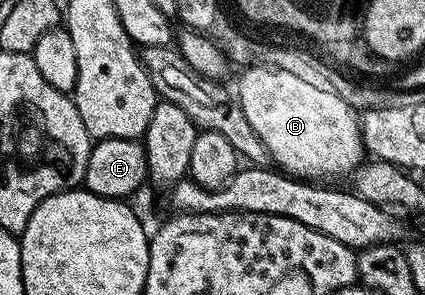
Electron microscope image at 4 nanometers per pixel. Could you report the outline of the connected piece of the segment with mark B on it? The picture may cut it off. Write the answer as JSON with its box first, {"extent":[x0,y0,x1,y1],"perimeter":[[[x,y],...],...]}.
{"extent":[237,64,364,180],"perimeter":[[[261,64],[243,69],[241,74],[237,97],[242,111],[244,116],[248,116],[248,124],[256,128],[256,136],[264,140],[264,148],[268,148],[273,165],[279,171],[303,180],[330,180],[333,174],[349,176],[357,166],[362,165],[364,147],[360,118],[343,95],[334,94],[324,86],[308,84],[300,80],[300,76],[292,76],[292,72]]]}

